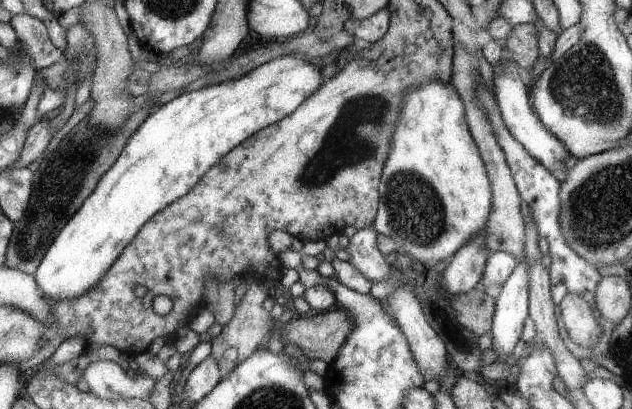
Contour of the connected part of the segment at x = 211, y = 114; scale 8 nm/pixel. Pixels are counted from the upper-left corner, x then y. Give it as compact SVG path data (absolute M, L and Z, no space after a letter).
M295 55L282 56L257 67L241 78L183 93L149 115L131 135L117 161L105 171L91 196L81 205L66 228L57 235L51 248L47 249L34 274L44 297L67 301L91 291L107 275L117 257L132 244L137 233L153 216L168 204L184 197L185 193L189 193L195 183L223 155L232 152L237 145L253 136L253 133L258 133L296 112L325 83L322 78L323 70L310 61L304 61Z

